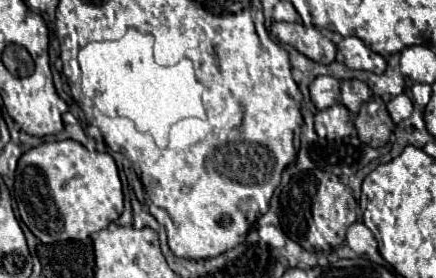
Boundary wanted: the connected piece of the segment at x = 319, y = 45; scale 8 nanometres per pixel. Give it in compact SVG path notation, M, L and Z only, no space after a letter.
M274 22L272 36L276 36L282 44L294 46L300 54L308 56L316 64L332 64L336 58L336 46L314 26L290 24L290 22Z

